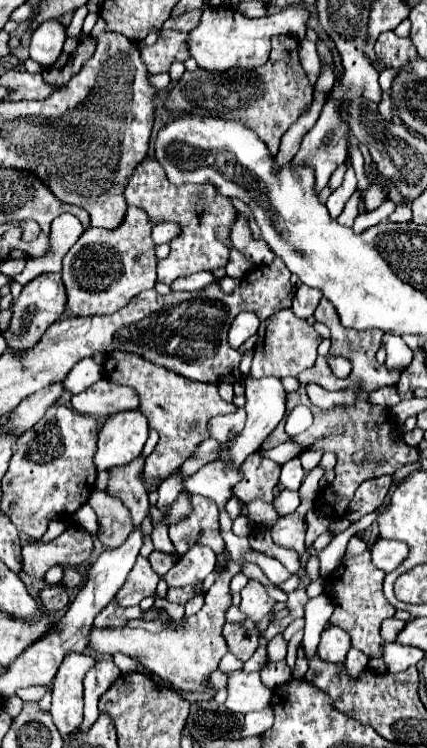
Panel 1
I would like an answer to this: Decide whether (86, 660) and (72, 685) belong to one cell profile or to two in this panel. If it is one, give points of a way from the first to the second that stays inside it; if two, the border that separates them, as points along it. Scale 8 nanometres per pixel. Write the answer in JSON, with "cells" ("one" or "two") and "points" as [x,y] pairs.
{"cells":"one","points":[[73,672]]}

